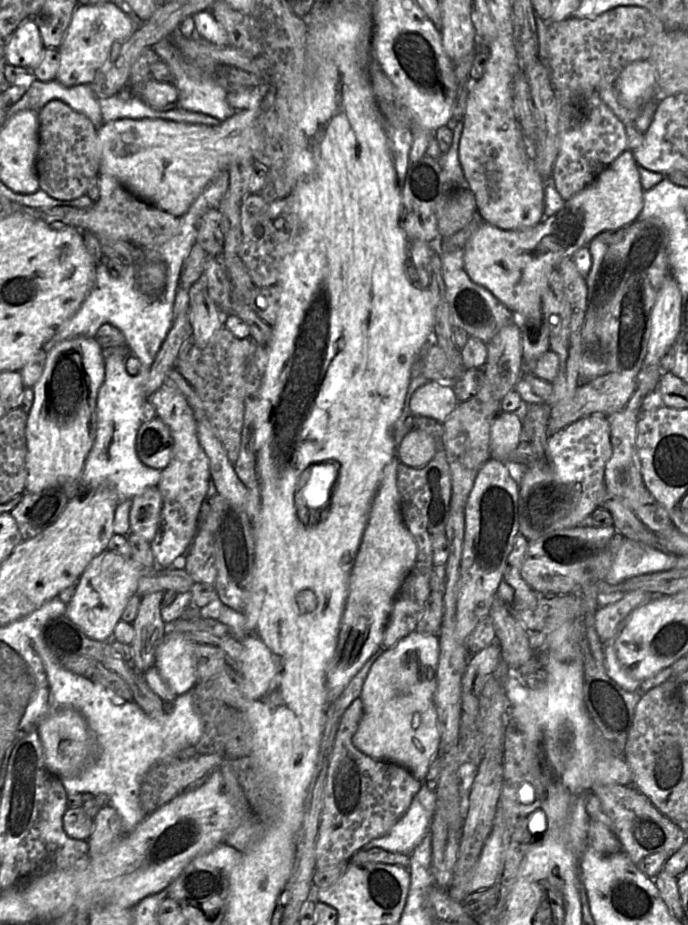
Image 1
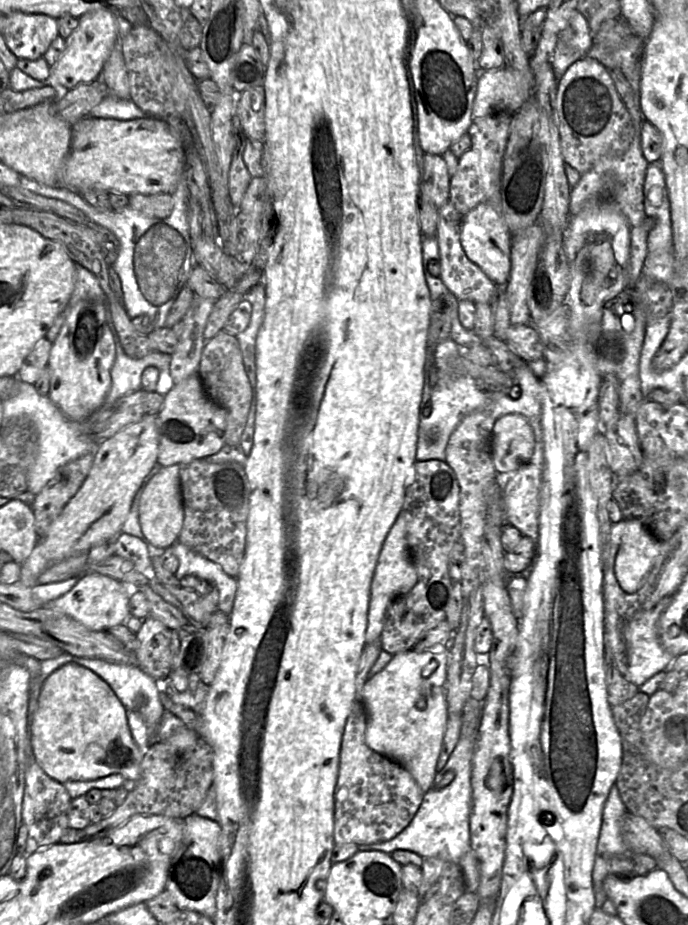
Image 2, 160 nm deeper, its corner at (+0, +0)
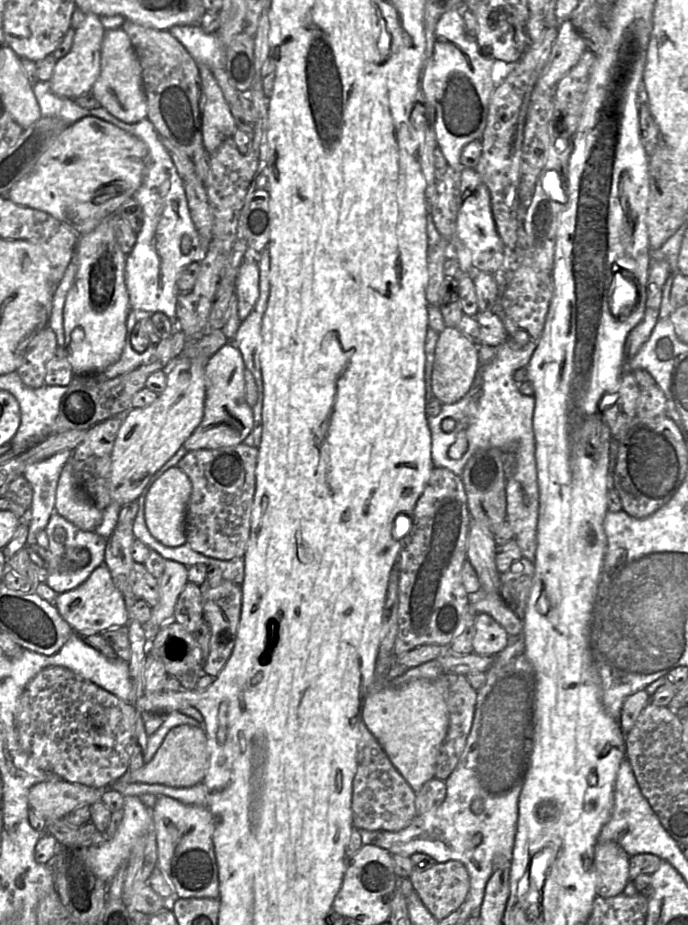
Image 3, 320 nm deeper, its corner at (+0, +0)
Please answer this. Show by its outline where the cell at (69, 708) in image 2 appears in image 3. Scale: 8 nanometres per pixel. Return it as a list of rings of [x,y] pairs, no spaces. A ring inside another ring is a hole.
[[[159,796],[150,809],[157,834],[158,862],[161,873],[171,883],[174,896],[179,898],[219,898],[219,876],[212,840],[214,820],[207,806],[186,805],[168,797]]]

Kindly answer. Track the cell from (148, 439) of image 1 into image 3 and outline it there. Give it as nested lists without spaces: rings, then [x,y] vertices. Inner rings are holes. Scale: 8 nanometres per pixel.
[[[230,342],[210,357],[205,366],[204,415],[198,427],[183,443],[182,447],[187,451],[235,446],[251,433],[253,409],[246,401],[245,369],[240,351]]]

